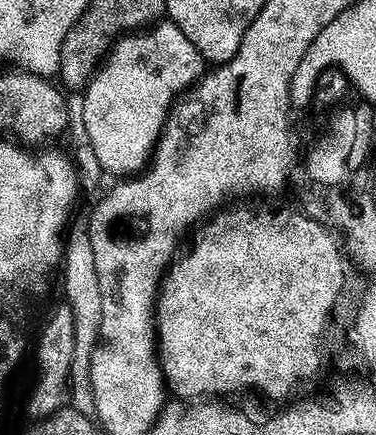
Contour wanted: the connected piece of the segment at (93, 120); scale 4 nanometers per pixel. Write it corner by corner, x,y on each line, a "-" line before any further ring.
170,21
156,22
146,29
116,39
82,92
86,142
90,143
100,168
106,174
108,171
111,175
119,175
115,177
142,172
152,158
159,134
163,131
163,123
177,97
182,96
204,71
205,60
197,53
193,41
189,41
189,37
185,37
185,33
181,33
181,29

